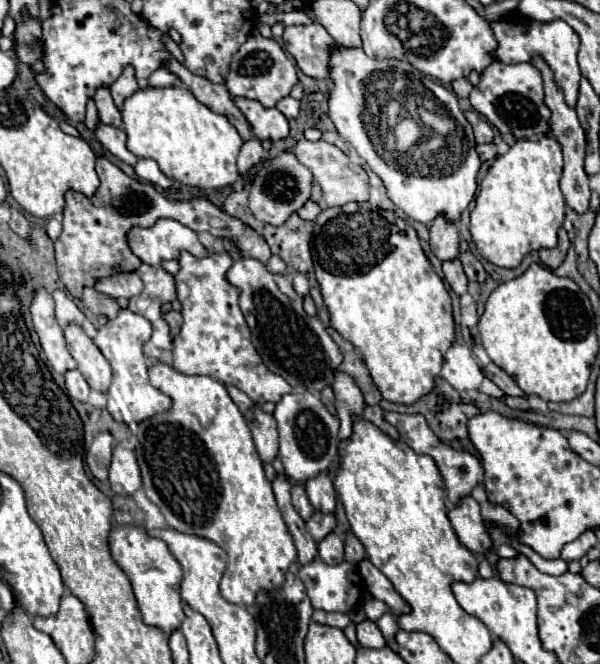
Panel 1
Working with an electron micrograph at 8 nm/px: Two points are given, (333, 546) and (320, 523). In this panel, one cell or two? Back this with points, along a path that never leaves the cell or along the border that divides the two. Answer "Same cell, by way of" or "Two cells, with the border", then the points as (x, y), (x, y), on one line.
Two cells, with the border (318, 545), (319, 542), (322, 542), (329, 534), (334, 533)

